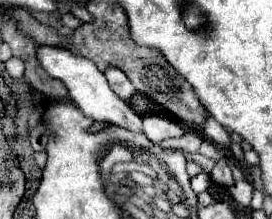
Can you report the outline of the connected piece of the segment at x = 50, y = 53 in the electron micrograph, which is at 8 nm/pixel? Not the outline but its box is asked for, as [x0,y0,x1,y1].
[36,45,142,131]

